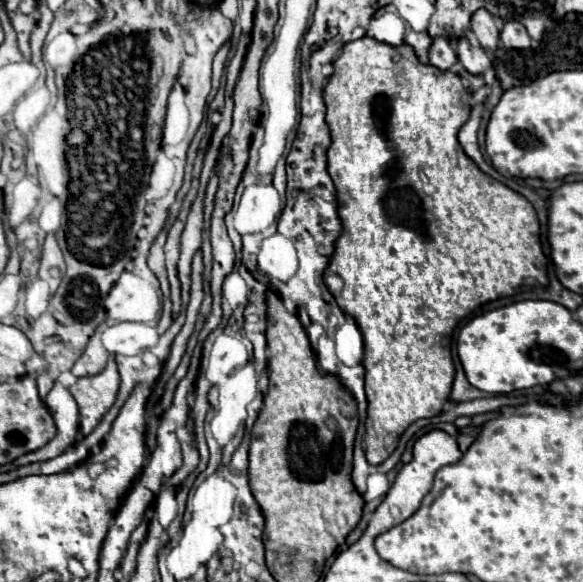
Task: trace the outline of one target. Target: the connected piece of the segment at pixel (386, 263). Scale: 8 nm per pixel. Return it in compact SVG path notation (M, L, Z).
M362 37L344 45L340 57L334 61L334 75L330 77L328 85L324 87L324 103L326 103L326 123L330 127L332 145L328 149L328 173L338 191L338 215L342 219L342 235L336 241L336 251L330 261L328 271L338 275L344 281L340 297L336 303L340 309L354 319L362 337L364 337L364 389L368 399L368 415L366 415L366 459L372 465L380 465L398 445L400 435L418 419L434 417L442 411L444 403L450 397L452 381L454 381L454 363L446 337L452 335L454 327L480 305L494 301L498 297L508 297L518 293L528 281L536 281L540 285L548 285L548 259L542 249L540 241L540 223L536 217L534 207L528 203L526 197L514 193L506 185L494 181L486 173L482 173L468 155L464 155L458 143L458 131L466 123L470 115L468 91L462 85L460 77L450 71L440 71L432 65L422 65L414 49L410 45L392 47L380 43L372 37Z

